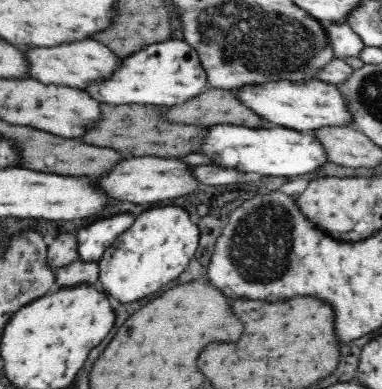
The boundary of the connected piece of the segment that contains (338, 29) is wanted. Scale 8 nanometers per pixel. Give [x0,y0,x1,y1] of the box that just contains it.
[323,22,363,59]

